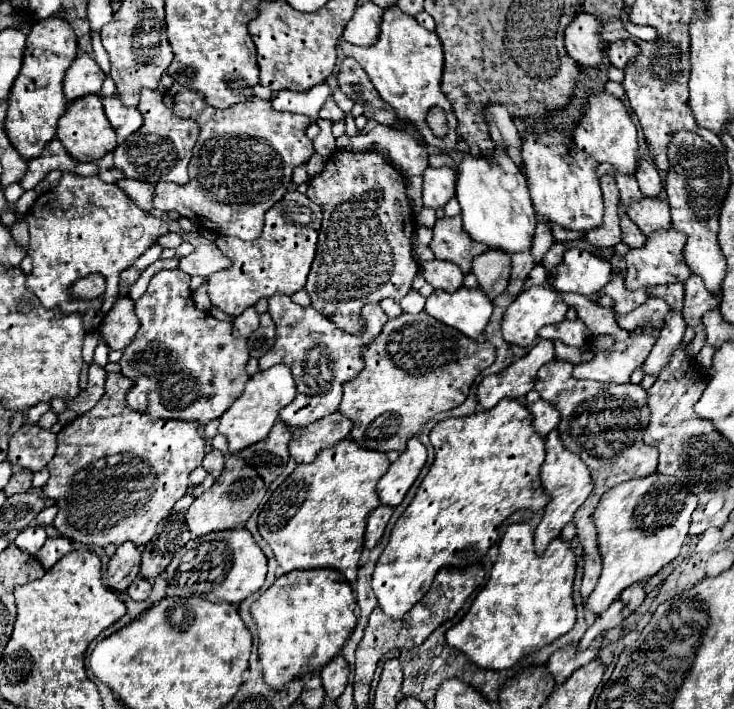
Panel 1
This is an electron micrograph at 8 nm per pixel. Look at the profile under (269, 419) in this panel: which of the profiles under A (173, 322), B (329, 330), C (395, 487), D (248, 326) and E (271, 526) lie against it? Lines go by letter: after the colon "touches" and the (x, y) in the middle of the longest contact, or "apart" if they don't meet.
A: touches (236, 398)
B: touches (293, 380)
C: apart
D: apart
E: apart

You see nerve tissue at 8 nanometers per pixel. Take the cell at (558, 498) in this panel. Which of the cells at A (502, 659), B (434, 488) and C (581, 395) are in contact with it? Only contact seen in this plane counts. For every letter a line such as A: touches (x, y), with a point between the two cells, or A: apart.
A: touches (546, 546)
B: touches (544, 457)
C: touches (584, 463)

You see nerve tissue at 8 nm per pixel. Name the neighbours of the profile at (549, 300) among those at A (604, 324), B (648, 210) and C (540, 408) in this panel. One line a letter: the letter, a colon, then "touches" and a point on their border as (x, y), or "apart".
A: touches (565, 301)
B: apart
C: apart

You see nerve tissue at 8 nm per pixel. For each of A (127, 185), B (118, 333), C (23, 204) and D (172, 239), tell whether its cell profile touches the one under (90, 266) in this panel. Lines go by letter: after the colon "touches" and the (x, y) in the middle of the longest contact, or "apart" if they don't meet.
A: touches (131, 199)
B: touches (107, 313)
C: touches (32, 205)
D: touches (162, 235)

